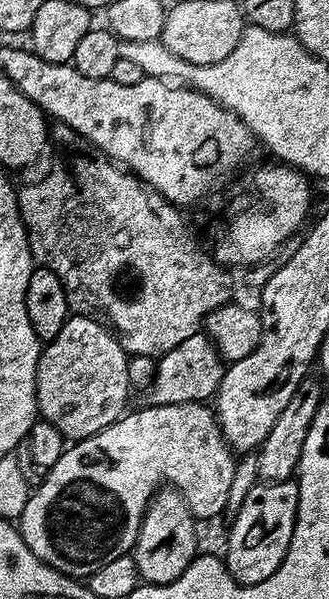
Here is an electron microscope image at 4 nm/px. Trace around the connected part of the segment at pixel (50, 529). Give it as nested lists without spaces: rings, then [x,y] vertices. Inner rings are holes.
[[[200,402],[179,406],[143,406],[143,410],[135,414],[123,414],[99,434],[79,438],[67,445],[60,460],[56,460],[56,468],[52,468],[52,472],[48,472],[45,480],[37,483],[36,489],[29,495],[20,517],[20,533],[32,553],[53,570],[86,580],[92,572],[96,572],[96,568],[104,568],[104,564],[116,560],[116,556],[130,554],[138,539],[146,507],[163,484],[182,495],[195,519],[214,518],[223,513],[236,458],[223,439],[215,411]],[[86,482],[102,482],[102,490],[114,498],[114,506],[78,506],[78,486],[94,498],[94,486],[86,486]]]

